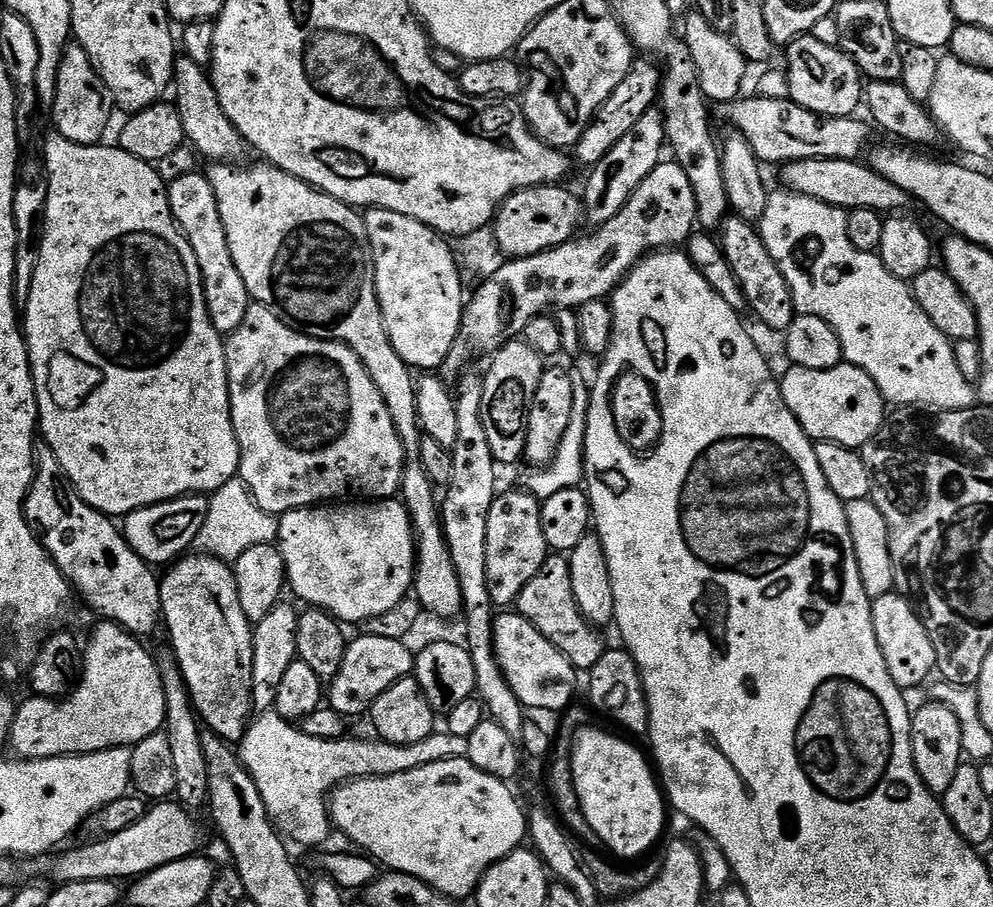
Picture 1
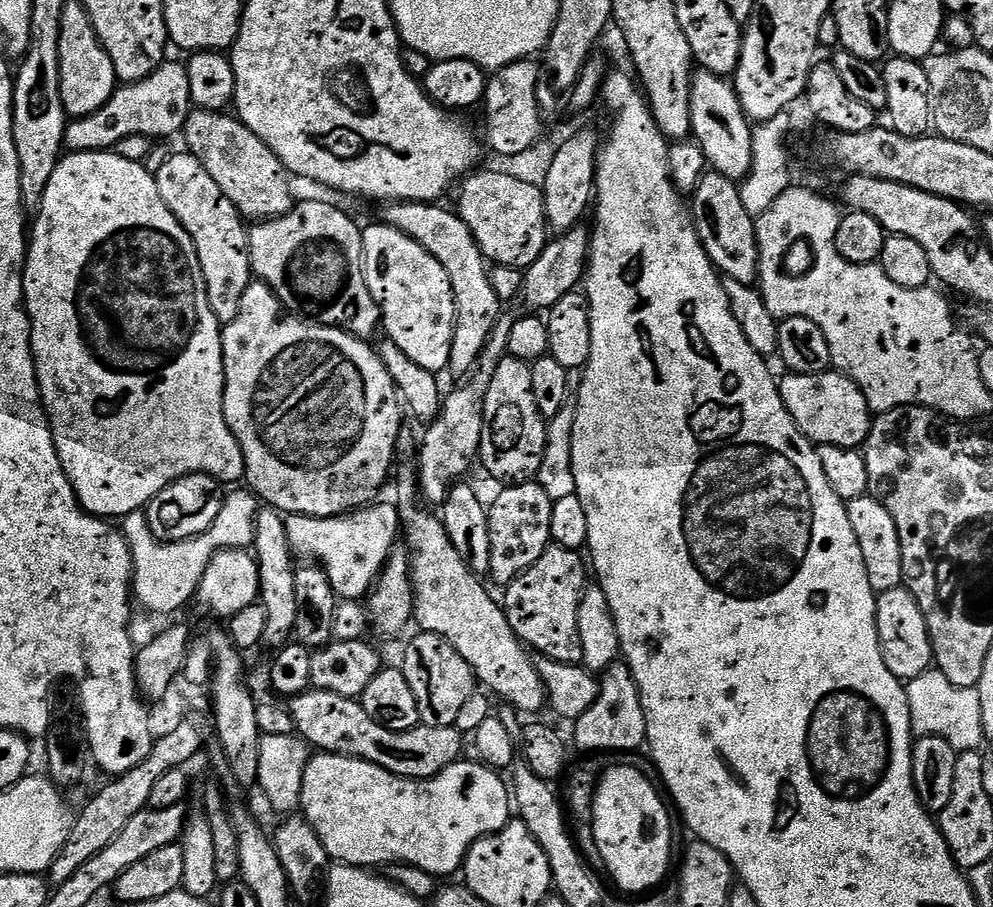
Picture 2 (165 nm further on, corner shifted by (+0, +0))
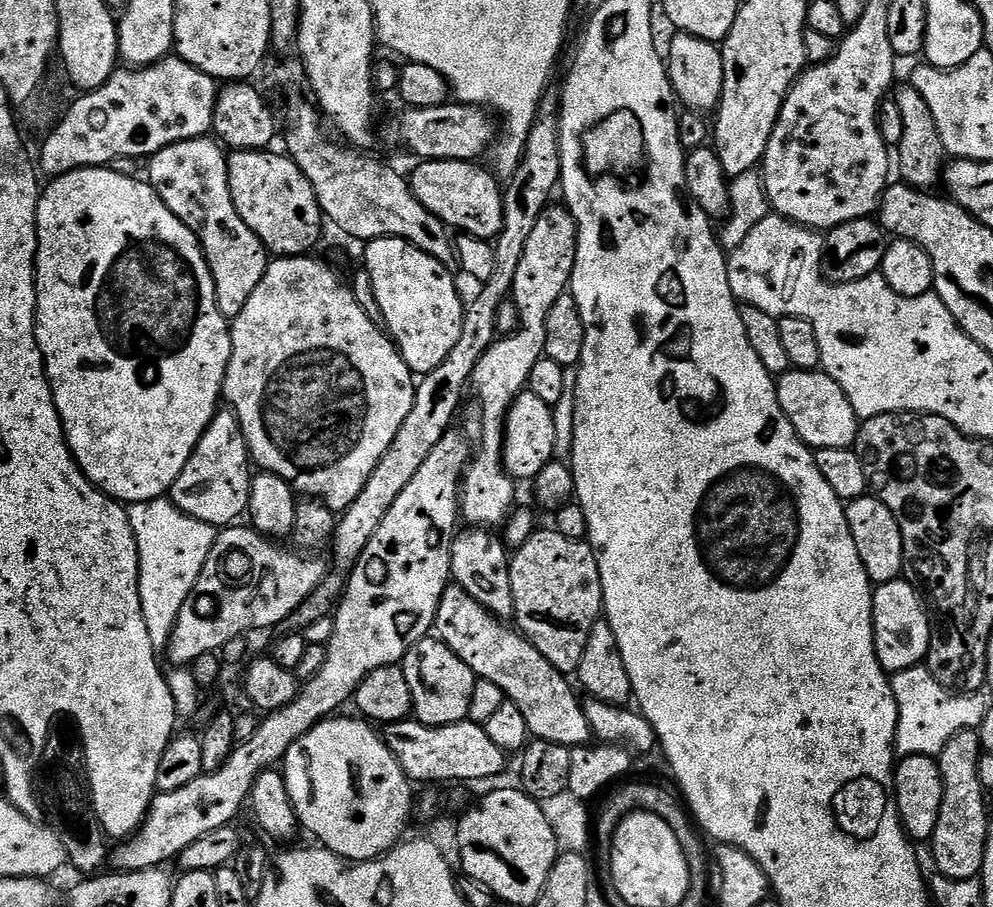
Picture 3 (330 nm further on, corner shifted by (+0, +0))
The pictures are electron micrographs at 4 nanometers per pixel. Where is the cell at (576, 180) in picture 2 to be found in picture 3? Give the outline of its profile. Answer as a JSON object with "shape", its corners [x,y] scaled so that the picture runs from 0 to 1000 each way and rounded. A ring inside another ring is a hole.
{"shape":[[[553,227],[538,245],[534,260],[526,276],[522,295],[518,302],[515,334],[520,336],[522,361],[520,365],[505,369],[485,390],[475,409],[473,432],[479,436],[479,451],[475,454],[475,476],[479,480],[477,494],[483,499],[476,502],[467,517],[463,539],[463,564],[475,580],[507,579],[512,566],[517,563],[516,550],[520,547],[521,530],[508,516],[508,462],[512,449],[523,432],[532,427],[534,408],[538,399],[548,393],[550,381],[550,346],[563,326],[569,325],[576,307],[580,288],[580,246],[571,228]]]}

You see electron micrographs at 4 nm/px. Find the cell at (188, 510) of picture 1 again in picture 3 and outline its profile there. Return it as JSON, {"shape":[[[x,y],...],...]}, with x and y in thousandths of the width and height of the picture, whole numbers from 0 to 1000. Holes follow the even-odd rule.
{"shape":[[[233,452],[219,453],[213,467],[205,475],[191,509],[179,523],[171,550],[179,562],[183,562],[196,573],[219,580],[234,580],[250,563],[255,526],[250,523],[252,504],[250,490],[242,477],[242,466],[238,455]]]}

